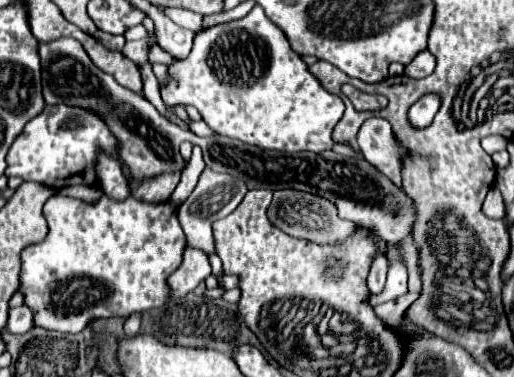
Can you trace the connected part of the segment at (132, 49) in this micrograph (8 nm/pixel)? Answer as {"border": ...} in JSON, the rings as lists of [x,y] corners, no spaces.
{"border":[[[144,18],[144,27],[149,32],[149,37],[140,40],[140,42],[128,42],[126,46],[124,46],[124,54],[130,58],[130,60],[134,60],[136,64],[144,64],[144,62],[148,62],[148,58],[146,58],[146,48],[148,48],[148,44],[154,44],[156,42],[156,36],[154,34],[154,23],[150,18]]]}

